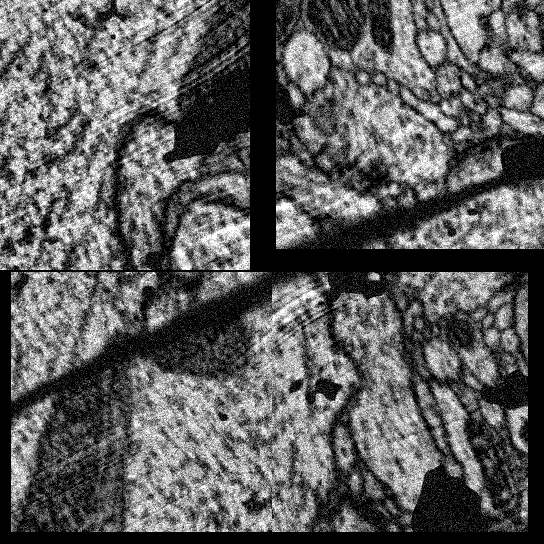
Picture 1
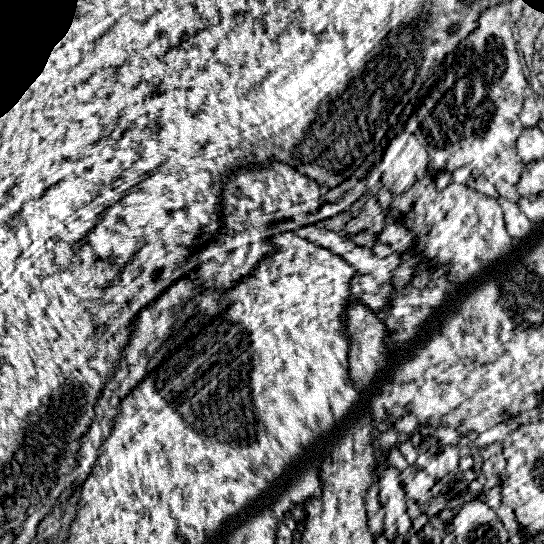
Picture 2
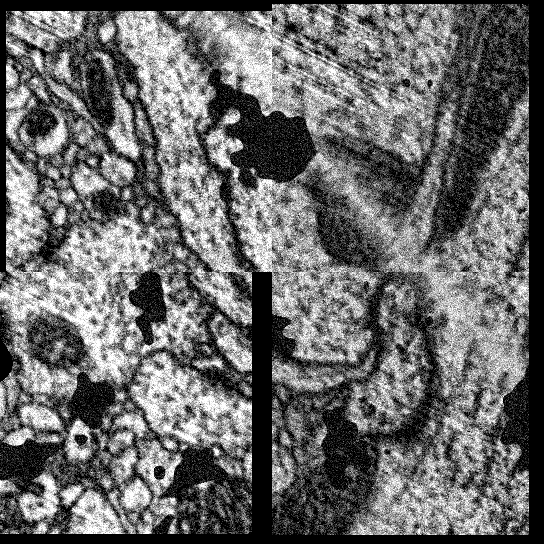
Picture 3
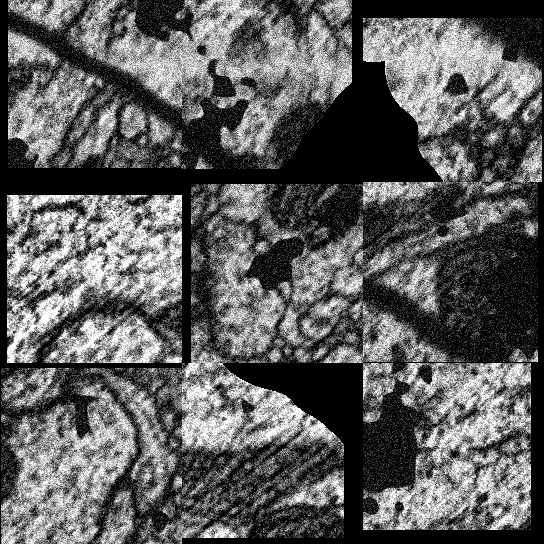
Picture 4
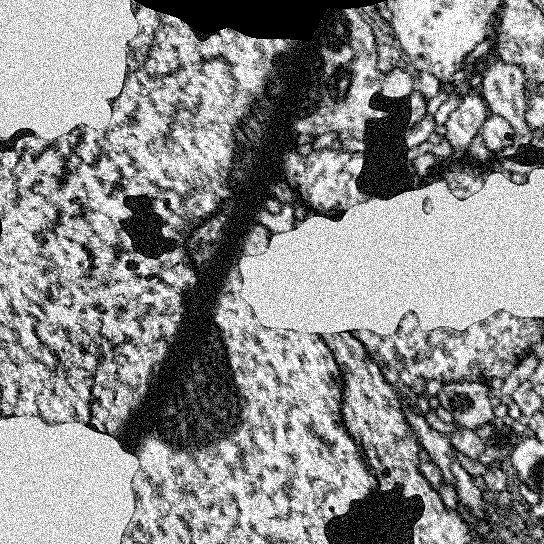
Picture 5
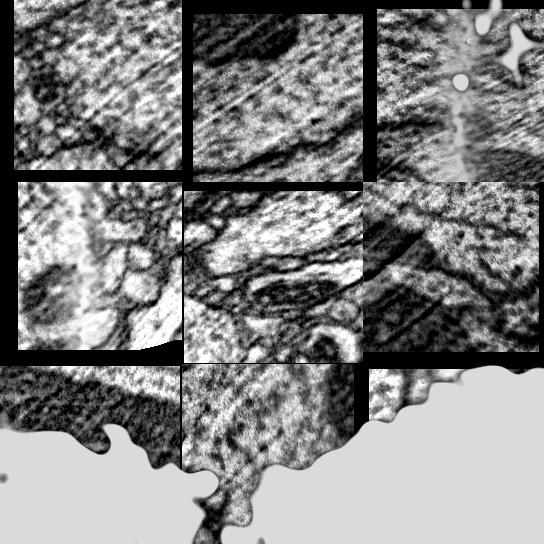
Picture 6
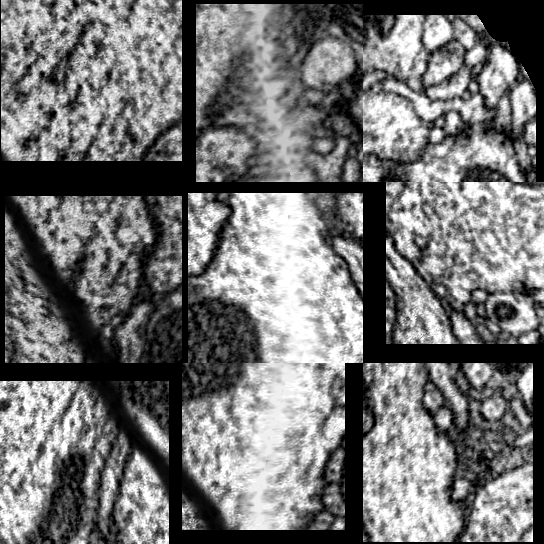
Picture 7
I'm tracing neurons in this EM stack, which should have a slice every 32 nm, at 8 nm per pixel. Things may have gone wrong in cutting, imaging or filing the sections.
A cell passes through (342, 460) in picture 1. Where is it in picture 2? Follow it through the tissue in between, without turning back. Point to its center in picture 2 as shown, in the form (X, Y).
(286, 531)

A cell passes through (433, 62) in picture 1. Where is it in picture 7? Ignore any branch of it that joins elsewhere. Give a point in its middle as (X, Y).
(438, 31)

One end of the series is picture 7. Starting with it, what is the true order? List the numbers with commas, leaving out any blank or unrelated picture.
7, 5, 2, 4, 3, 6, 1

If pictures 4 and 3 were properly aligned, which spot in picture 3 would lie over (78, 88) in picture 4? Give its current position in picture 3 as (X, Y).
(172, 144)

